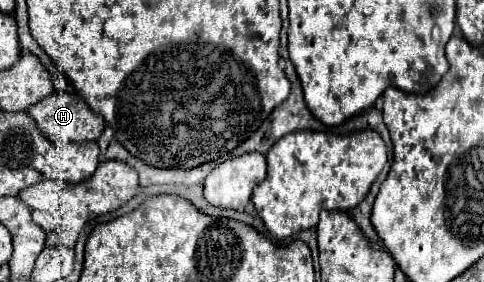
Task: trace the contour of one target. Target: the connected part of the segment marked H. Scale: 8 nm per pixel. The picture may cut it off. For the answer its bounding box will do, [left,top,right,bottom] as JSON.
[27,92,105,144]

